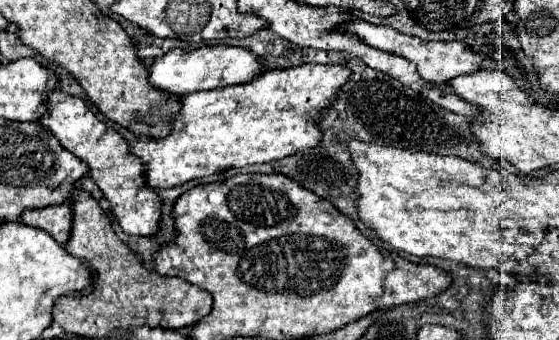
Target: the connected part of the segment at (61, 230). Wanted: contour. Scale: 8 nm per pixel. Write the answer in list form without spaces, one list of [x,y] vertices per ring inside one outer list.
[[[64,203],[64,205],[44,207],[44,209],[32,209],[22,215],[22,223],[44,229],[56,239],[56,243],[64,247],[72,233],[72,207]]]

